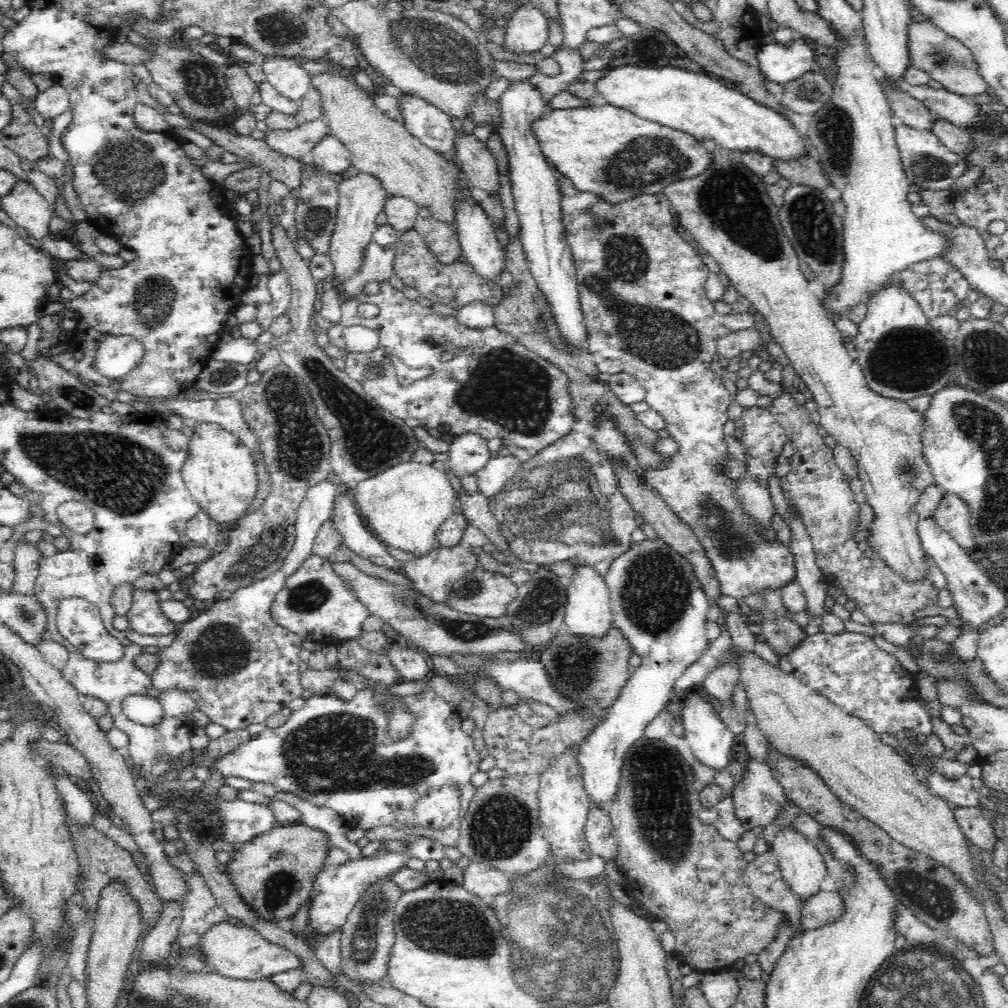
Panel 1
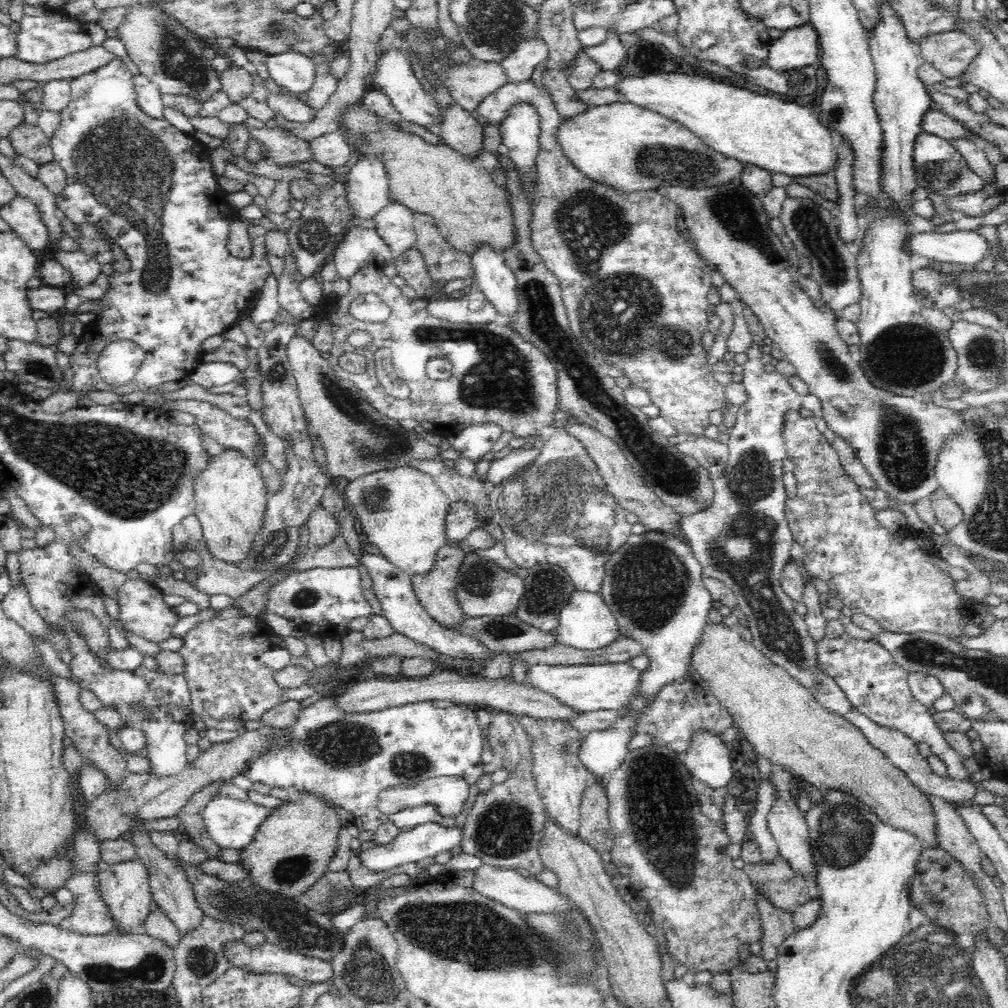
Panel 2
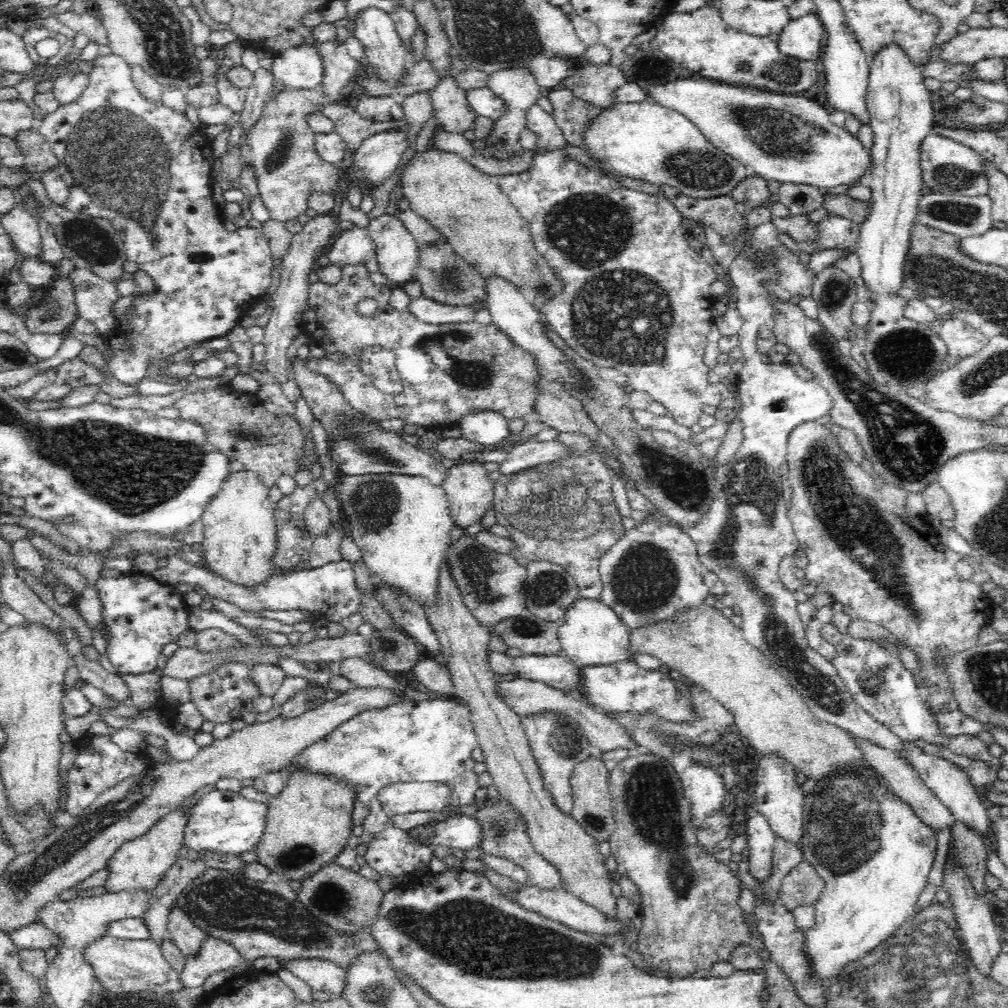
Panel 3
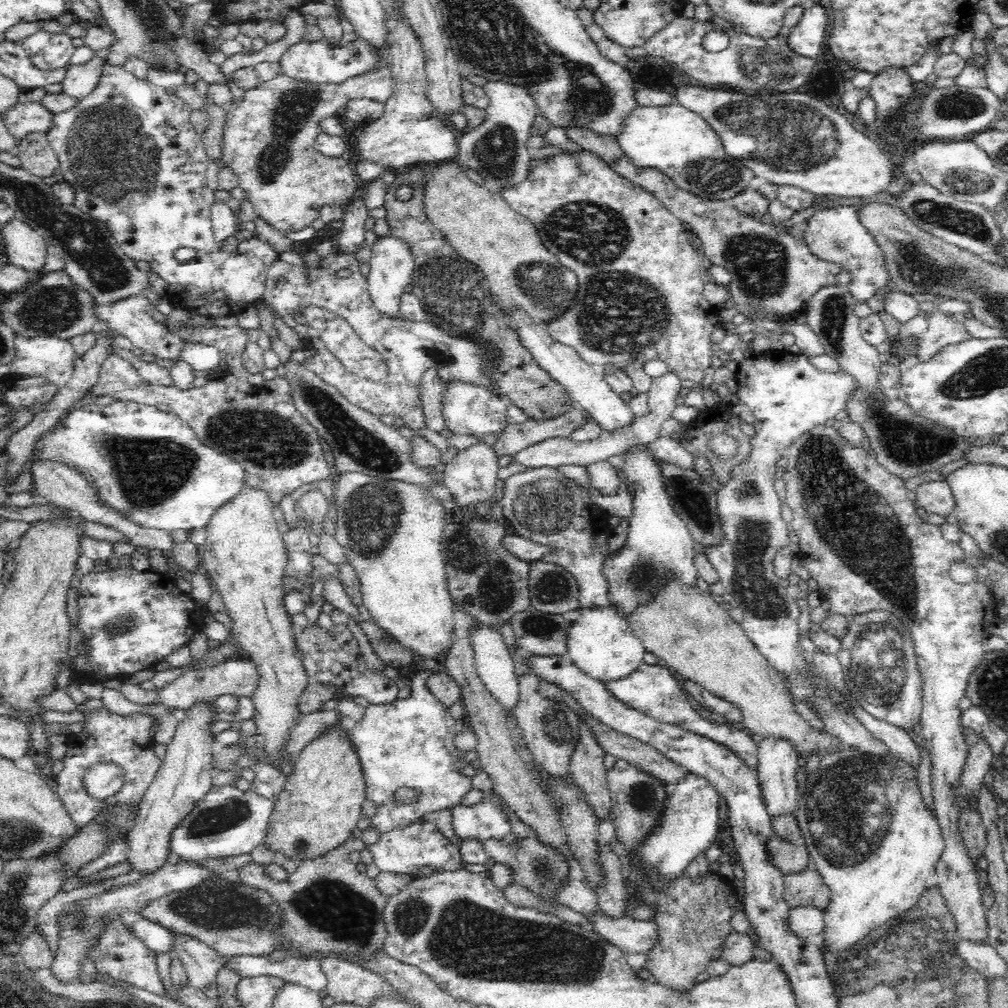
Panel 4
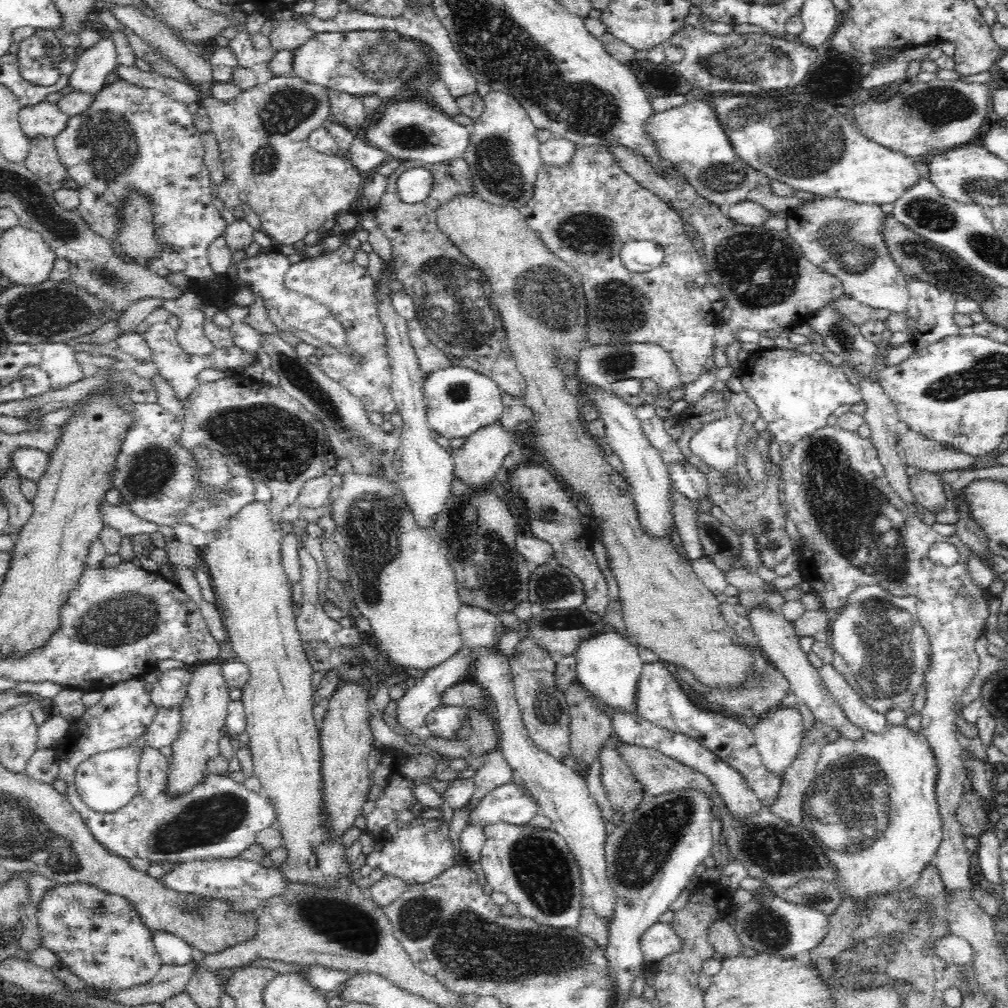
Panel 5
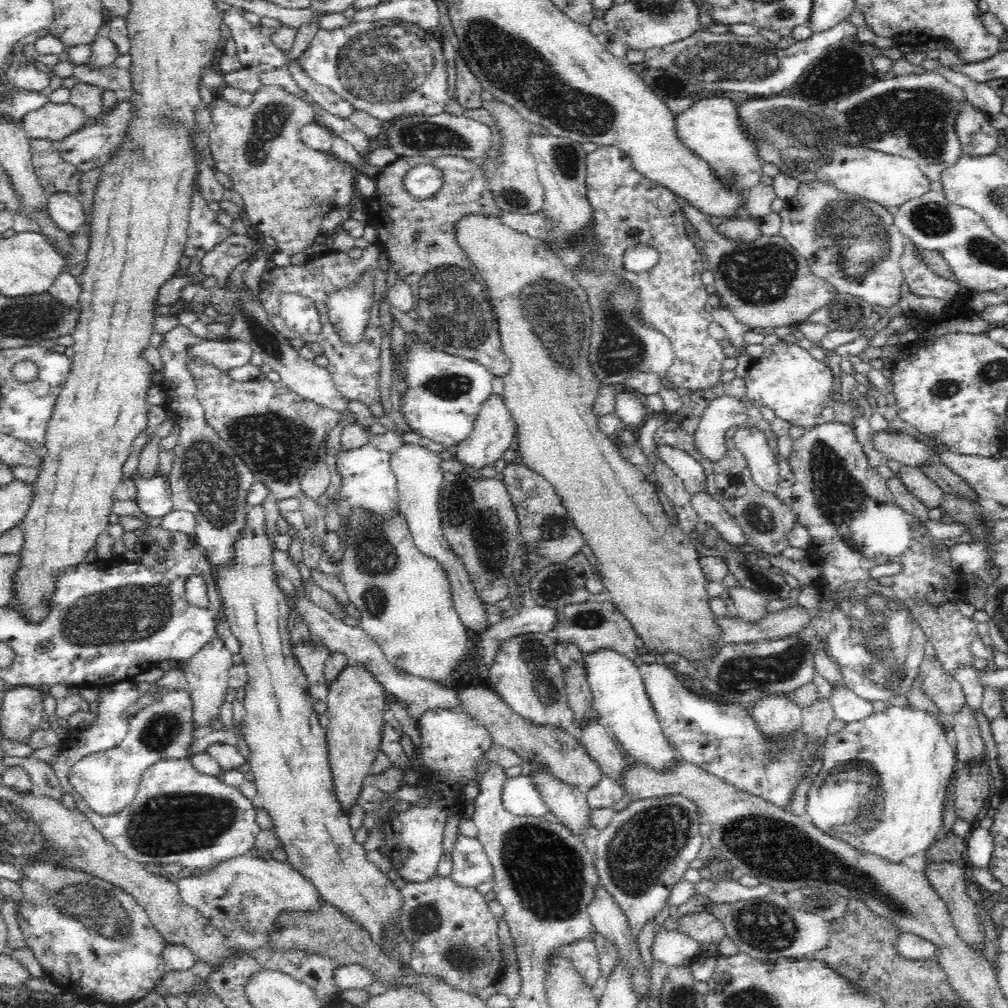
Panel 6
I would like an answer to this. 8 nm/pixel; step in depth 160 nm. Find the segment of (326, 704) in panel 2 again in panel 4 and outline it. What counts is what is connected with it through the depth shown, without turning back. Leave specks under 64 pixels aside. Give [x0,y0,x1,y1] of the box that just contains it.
[350,672,475,834]

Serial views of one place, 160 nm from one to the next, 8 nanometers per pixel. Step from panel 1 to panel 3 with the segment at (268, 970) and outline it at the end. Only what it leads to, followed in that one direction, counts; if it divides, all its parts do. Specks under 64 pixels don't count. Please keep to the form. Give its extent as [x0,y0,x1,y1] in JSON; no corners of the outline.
[281,958,348,999]

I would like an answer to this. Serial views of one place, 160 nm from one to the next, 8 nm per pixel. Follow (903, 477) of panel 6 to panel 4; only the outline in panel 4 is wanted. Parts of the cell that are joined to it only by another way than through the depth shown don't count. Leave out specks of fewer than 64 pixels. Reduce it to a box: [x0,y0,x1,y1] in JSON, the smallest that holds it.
[915,482,955,517]

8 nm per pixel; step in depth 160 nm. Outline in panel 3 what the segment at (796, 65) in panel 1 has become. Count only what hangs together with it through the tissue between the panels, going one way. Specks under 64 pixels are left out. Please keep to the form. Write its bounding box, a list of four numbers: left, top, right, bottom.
[777,11,827,61]

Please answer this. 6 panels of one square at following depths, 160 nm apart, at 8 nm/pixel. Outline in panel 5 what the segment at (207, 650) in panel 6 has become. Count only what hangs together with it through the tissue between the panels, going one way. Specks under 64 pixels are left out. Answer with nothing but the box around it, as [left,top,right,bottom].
[169,657,232,793]

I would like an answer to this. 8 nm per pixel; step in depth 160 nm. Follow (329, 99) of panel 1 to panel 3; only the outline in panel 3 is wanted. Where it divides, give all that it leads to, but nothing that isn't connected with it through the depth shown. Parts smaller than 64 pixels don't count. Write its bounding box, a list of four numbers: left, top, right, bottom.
[400,147,566,300]

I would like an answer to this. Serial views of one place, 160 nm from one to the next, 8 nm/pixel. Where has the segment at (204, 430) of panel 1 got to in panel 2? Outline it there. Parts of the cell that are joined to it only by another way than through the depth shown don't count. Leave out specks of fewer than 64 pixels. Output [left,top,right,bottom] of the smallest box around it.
[194,449,268,564]

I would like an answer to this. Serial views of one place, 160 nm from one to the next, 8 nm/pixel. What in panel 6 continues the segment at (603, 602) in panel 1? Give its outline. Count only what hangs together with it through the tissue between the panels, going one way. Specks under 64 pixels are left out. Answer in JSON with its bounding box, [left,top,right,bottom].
[586,651,683,774]

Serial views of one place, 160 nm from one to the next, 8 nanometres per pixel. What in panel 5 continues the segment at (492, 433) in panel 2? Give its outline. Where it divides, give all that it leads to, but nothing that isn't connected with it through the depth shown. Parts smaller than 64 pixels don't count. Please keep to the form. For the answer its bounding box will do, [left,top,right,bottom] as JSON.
[422,363,503,441]

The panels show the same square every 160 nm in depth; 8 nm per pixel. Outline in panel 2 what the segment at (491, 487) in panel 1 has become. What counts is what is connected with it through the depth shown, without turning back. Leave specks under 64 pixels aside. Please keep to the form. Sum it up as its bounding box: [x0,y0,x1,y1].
[486,448,541,486]

